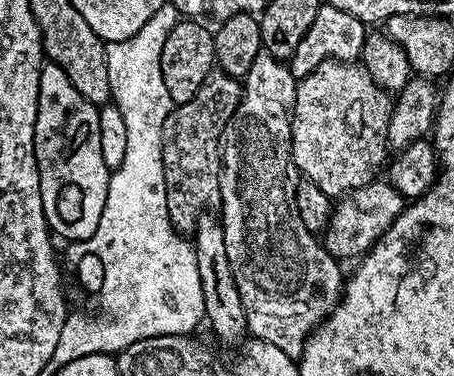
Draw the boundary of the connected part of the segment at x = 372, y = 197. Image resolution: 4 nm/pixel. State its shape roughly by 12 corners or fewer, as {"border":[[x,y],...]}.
{"border":[[374,179],[332,208],[322,244],[340,261],[370,251],[403,211]]}

